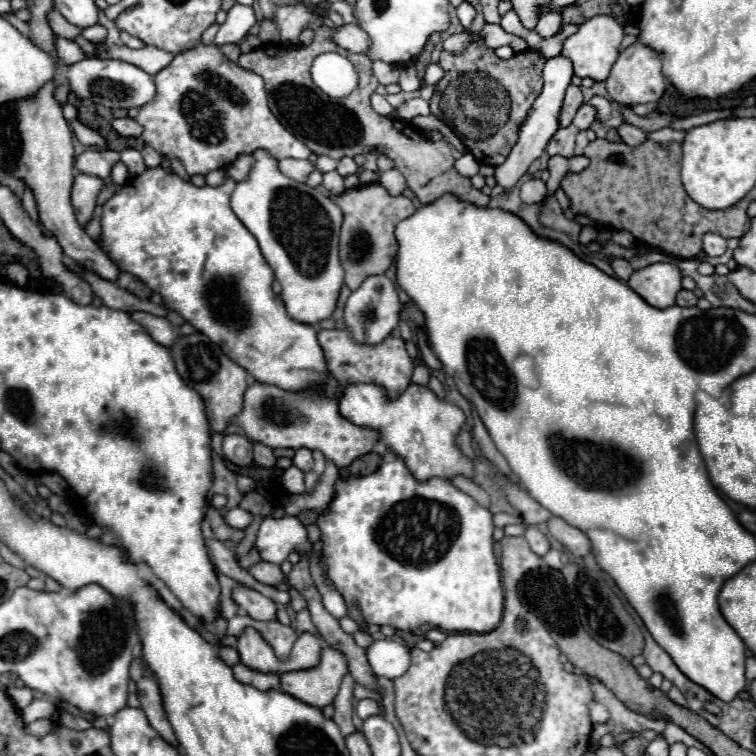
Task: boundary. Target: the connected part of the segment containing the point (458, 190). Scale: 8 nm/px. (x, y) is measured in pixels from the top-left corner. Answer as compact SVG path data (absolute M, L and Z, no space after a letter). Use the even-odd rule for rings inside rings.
M320 26L316 28L316 36L310 46L294 48L284 44L266 44L238 58L240 68L246 68L264 78L270 110L274 112L278 122L288 132L298 136L298 140L302 140L318 156L330 156L334 160L340 160L344 156L354 158L356 154L368 154L372 150L386 154L394 160L396 168L404 174L408 188L418 196L422 204L430 204L444 194L454 194L462 202L474 206L488 206L490 198L484 196L480 190L470 188L470 180L454 170L454 160L448 142L426 140L414 126L410 128L402 120L384 118L378 116L378 112L374 112L374 108L370 106L370 94L378 88L378 80L372 72L372 60L366 54L352 54L336 46L330 40L330 34L332 28ZM322 52L340 52L346 58L350 58L356 66L360 74L360 86L346 100L332 100L312 84L310 64Z

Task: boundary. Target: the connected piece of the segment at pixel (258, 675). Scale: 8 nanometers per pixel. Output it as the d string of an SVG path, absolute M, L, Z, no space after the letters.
M236 664L232 668L234 672L234 678L242 684L248 684L248 686L254 686L262 692L266 690L272 690L272 688L278 688L278 676L276 674L262 674L262 672L256 672L256 670L250 670L246 668L244 664Z

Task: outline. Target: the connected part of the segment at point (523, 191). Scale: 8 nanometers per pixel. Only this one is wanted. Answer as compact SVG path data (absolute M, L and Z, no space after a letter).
M530 178L520 186L520 198L526 204L538 204L546 196L546 184L540 178Z

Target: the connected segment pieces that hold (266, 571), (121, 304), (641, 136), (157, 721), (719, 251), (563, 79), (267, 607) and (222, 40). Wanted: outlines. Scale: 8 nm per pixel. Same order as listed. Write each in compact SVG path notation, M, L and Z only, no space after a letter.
M258 562L258 564L250 566L248 572L250 572L258 582L268 584L268 586L278 586L278 584L282 584L282 580L284 580L284 574L282 574L280 566L276 566L276 564Z
M86 272L84 274L84 280L88 280L88 284L92 286L94 294L102 298L104 306L108 308L114 308L114 310L124 310L124 312L150 312L154 316L166 316L168 314L168 308L164 306L158 306L150 300L142 300L138 296L134 296L132 292L120 288L116 282L110 282L110 280L104 280L100 278L98 274L94 272Z
M626 122L618 128L618 134L620 134L622 140L624 140L626 144L630 144L630 146L638 146L638 144L642 144L642 142L646 140L646 132L644 132L644 130L640 130L640 128L636 128L636 126L630 126L630 124L626 124Z
M146 676L142 680L138 680L138 698L142 704L142 710L146 712L146 718L150 722L150 726L174 748L178 748L178 740L174 736L172 724L168 722L168 716L164 712L164 704L162 704L162 692L158 682L152 676Z
M704 234L704 252L706 256L722 256L726 252L726 238L718 234Z
M556 56L556 58L546 60L544 72L542 72L542 78L544 78L542 94L536 98L536 102L534 102L534 106L532 106L532 114L528 116L526 124L522 126L520 138L518 138L516 146L512 148L510 156L508 156L506 162L500 164L500 166L496 168L496 172L494 172L496 184L498 184L504 192L510 192L510 190L516 186L516 182L528 172L530 164L542 156L542 152L544 152L544 148L548 146L550 138L552 138L552 136L556 134L556 130L560 128L560 126L558 126L558 114L560 114L560 106L562 106L562 100L564 100L564 92L566 92L566 88L568 88L568 84L570 84L572 74L574 74L574 72L572 72L572 64L570 64L568 58Z
M238 584L234 590L232 590L232 600L248 612L250 618L254 620L274 620L276 618L276 604L266 598L264 594L260 594L258 590L250 588L250 586L244 586L244 584Z
M234 4L228 10L228 18L226 22L220 26L214 44L238 44L246 38L248 30L256 24L256 16L254 10L250 6L242 6L242 4Z

